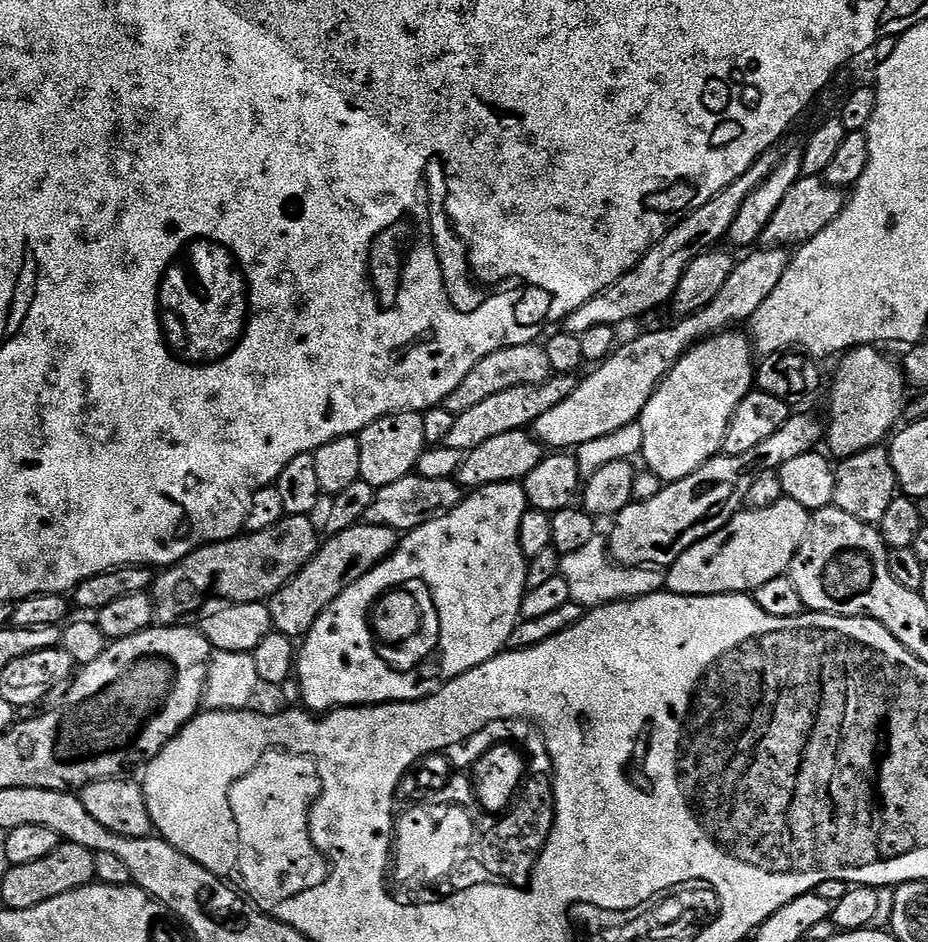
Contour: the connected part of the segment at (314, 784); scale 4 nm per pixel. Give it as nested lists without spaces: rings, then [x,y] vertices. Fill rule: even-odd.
[[[269,749],[228,790],[236,833],[237,885],[253,903],[275,907],[290,897],[316,889],[328,876],[329,863],[309,834],[309,814],[320,791],[312,757]]]

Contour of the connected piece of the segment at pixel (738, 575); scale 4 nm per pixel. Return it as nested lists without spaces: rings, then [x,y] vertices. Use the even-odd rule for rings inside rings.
[[[790,499],[774,502],[766,510],[745,507],[714,534],[690,546],[666,569],[666,588],[676,596],[731,596],[752,594],[770,578],[785,575],[802,538],[806,538],[809,509]]]

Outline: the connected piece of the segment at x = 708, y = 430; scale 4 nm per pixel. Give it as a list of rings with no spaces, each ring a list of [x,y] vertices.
[[[740,330],[717,332],[715,336],[710,336],[708,339],[700,341],[699,344],[695,344],[693,348],[689,348],[687,352],[684,352],[678,358],[676,364],[665,374],[663,380],[657,385],[656,392],[649,397],[644,409],[640,412],[638,421],[642,426],[642,459],[648,463],[649,470],[660,479],[660,482],[671,482],[686,478],[690,474],[694,474],[694,470],[698,470],[707,460],[721,455],[724,439],[726,438],[726,426],[730,426],[730,418],[734,414],[738,402],[742,402],[742,398],[746,398],[746,394],[753,391],[754,388],[754,361],[752,362],[752,356],[754,357],[752,341],[745,333],[743,336]]]

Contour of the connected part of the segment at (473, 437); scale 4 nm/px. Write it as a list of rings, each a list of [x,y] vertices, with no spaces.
[[[553,374],[544,384],[514,386],[510,390],[502,390],[502,394],[494,394],[494,398],[486,398],[486,402],[478,402],[478,406],[470,406],[470,410],[459,413],[454,426],[444,438],[444,444],[465,453],[470,448],[482,446],[486,438],[531,429],[536,420],[542,418],[542,414],[554,410],[558,402],[567,398],[575,390],[577,383],[575,375]]]

